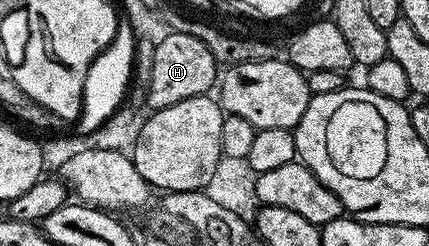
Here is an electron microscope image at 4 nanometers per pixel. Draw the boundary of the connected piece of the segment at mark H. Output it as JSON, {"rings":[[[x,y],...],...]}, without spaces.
{"rings":[[[173,31],[169,38],[163,39],[153,50],[153,70],[149,79],[146,107],[158,110],[177,106],[177,102],[185,102],[185,98],[206,96],[216,87],[220,72],[220,65],[204,42],[189,33]]]}

